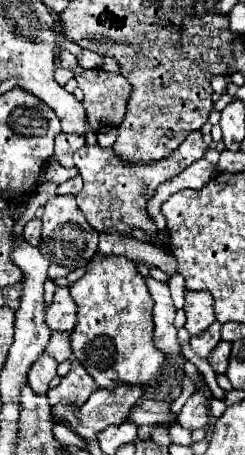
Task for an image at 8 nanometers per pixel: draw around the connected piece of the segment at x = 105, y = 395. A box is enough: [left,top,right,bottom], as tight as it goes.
[52,385,146,439]

